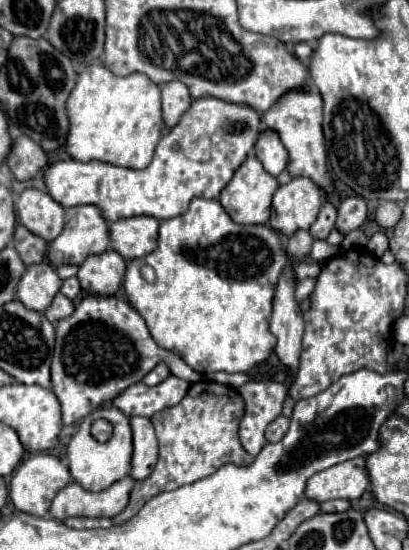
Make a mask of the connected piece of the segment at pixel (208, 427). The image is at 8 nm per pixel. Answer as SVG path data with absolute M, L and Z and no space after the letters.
M198 381L192 383L186 397L164 411L158 411L152 417L152 425L156 425L156 435L160 441L160 457L156 463L156 471L144 481L136 481L136 487L130 493L128 507L110 519L90 519L90 517L68 517L62 519L64 525L72 529L98 529L98 527L114 527L126 523L126 519L134 517L146 501L150 501L158 491L172 491L174 487L182 487L212 475L218 467L226 463L250 465L254 457L244 451L238 439L238 423L244 415L244 399L238 395L234 387L220 385L214 381Z

